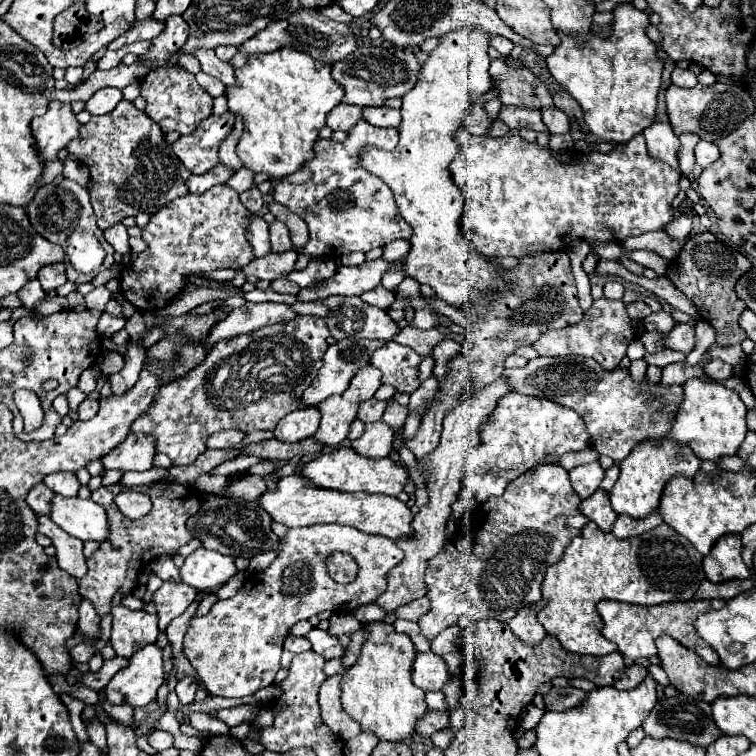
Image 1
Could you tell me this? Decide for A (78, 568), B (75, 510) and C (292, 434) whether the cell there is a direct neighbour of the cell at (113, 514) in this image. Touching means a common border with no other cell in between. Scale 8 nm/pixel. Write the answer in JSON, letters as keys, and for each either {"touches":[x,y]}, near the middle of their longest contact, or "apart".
{"A":{"touches":[85,571]},"B":{"touches":[106,517]},"C":"apart"}

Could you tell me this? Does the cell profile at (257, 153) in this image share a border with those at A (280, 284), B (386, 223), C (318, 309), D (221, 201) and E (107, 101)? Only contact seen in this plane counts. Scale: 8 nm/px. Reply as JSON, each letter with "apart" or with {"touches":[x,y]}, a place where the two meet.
{"A":"apart","B":{"touches":[305,163]},"C":"apart","D":"apart","E":"apart"}

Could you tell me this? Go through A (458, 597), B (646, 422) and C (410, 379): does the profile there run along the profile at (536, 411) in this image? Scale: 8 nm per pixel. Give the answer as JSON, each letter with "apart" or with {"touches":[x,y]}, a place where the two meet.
{"A":{"touches":[512,480]},"B":{"touches":[560,405]},"C":"apart"}

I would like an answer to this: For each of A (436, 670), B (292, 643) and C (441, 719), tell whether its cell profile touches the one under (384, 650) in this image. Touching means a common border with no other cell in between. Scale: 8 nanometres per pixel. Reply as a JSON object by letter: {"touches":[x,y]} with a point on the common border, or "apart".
{"A":{"touches":[411,676]},"B":"apart","C":{"touches":[418,721]}}

